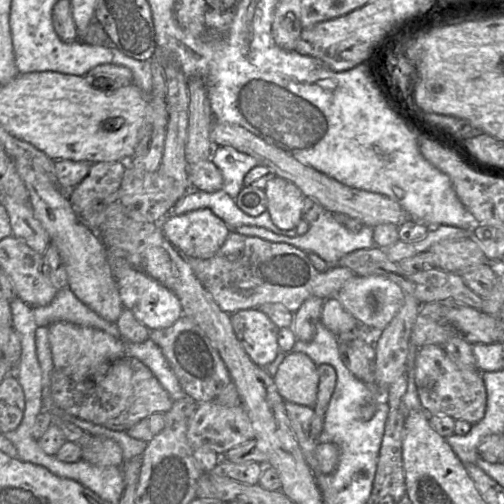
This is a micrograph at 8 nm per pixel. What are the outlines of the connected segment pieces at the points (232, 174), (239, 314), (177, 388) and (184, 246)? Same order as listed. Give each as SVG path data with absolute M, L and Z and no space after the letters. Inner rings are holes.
M218 146L211 160L223 176L222 189L234 199L244 187L246 174L255 166L260 165L254 157L230 146Z
M260 309L239 310L232 314L231 322L240 343L259 367L272 363L280 352L279 328Z
M150 338L142 343L125 341L125 355L136 358L146 365L173 401L186 396L160 347Z
M207 208L183 215L169 214L161 222L161 228L182 255L200 259L213 257L232 231Z

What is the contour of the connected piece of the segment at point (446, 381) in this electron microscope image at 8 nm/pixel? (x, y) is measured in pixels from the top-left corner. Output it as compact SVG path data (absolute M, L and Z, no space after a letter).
M425 345L417 349L414 362L414 378L422 408L431 415L447 415L454 420L470 424L479 422L485 415L486 388L482 372L467 369L453 361L439 345Z

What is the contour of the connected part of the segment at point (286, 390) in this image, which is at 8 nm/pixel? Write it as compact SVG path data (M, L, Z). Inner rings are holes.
M288 353L273 379L285 401L315 406L319 386L318 366L305 353Z

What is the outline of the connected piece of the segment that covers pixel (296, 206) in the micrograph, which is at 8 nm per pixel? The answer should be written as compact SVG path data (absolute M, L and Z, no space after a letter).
M274 177L264 188L267 211L273 223L284 230L296 229L302 219L304 194L289 180Z

